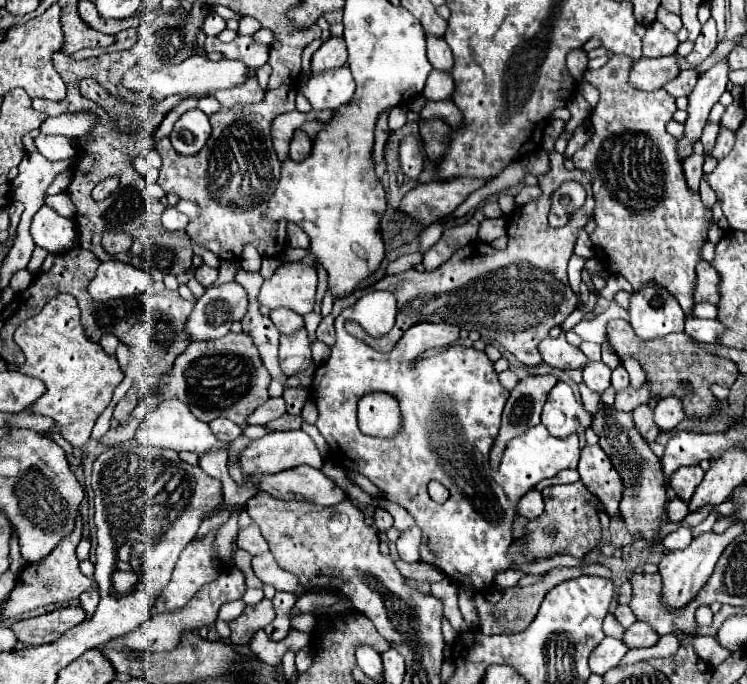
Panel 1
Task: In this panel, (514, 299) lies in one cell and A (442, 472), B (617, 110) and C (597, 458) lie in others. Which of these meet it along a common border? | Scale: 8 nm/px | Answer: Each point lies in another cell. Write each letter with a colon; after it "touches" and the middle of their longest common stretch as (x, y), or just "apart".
A: touches (398, 340)
B: touches (591, 188)
C: apart

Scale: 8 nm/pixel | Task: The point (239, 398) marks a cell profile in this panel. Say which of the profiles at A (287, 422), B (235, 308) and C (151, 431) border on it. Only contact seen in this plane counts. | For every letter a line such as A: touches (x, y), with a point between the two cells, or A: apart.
A: apart
B: touches (208, 340)
C: touches (186, 405)

